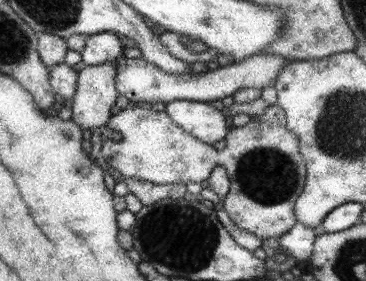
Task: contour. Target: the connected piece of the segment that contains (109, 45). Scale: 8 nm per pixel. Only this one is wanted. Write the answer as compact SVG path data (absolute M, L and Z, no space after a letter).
M100 32L88 37L82 54L83 64L97 66L122 56L124 46L115 33Z

